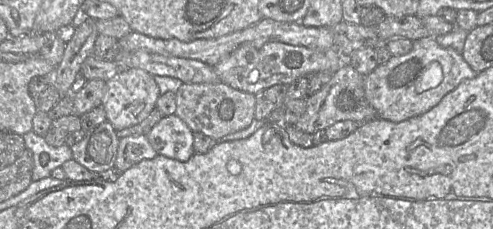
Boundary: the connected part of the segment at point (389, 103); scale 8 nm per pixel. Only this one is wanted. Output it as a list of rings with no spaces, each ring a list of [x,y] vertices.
[[[435,37],[413,41],[409,53],[391,58],[377,67],[364,79],[365,97],[376,110],[377,118],[401,122],[421,115],[436,106],[463,80],[477,76],[461,53],[440,46]]]

